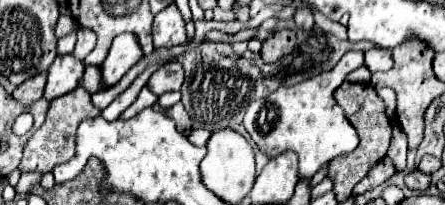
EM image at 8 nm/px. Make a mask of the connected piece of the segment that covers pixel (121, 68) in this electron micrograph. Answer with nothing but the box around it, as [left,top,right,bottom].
[101,33,143,89]

